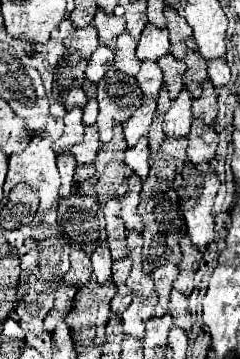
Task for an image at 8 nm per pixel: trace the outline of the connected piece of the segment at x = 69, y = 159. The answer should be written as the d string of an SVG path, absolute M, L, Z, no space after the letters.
M63 152L63 154L57 156L57 168L61 172L61 190L59 190L61 196L69 196L71 194L71 188L73 188L71 180L73 180L75 166L77 166L77 162L75 162L71 152Z

